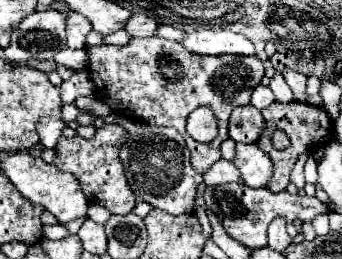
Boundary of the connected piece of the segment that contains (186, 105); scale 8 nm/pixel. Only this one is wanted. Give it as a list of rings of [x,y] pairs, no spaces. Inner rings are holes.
[[[148,37],[148,39],[134,39],[126,47],[104,45],[104,47],[88,47],[88,75],[96,85],[96,97],[104,101],[112,111],[132,117],[134,121],[144,121],[150,125],[170,125],[178,129],[184,137],[186,147],[190,151],[190,161],[194,171],[206,173],[216,161],[220,161],[220,145],[228,139],[228,117],[234,107],[248,105],[252,91],[262,83],[264,65],[258,57],[244,57],[244,55],[198,55],[190,53],[182,43],[168,41],[162,37]],[[208,103],[216,117],[218,117],[218,135],[210,143],[198,143],[186,133],[186,117],[198,105]]]

